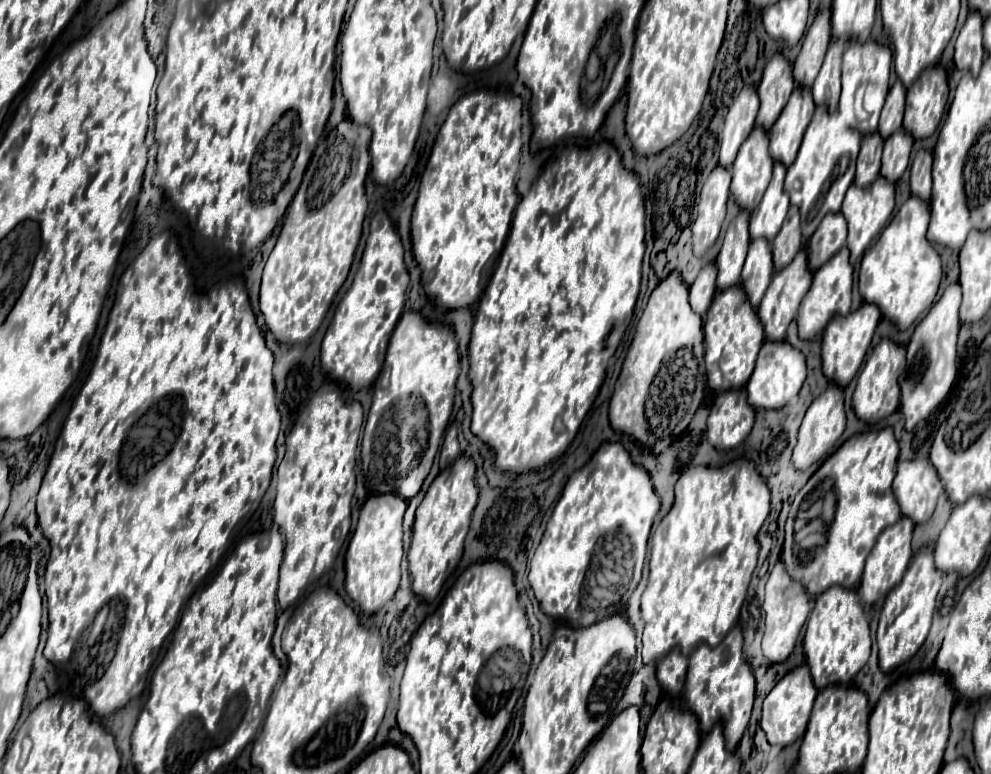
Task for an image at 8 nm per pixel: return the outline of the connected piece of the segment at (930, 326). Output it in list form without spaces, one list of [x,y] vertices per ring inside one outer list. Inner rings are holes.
[[[952,283],[946,287],[944,295],[932,305],[928,315],[918,323],[910,343],[908,343],[908,365],[904,371],[904,379],[900,381],[902,389],[902,401],[900,401],[900,411],[906,417],[906,429],[912,433],[918,423],[926,421],[936,407],[946,399],[950,393],[956,375],[958,375],[958,331],[960,331],[960,319],[958,319],[958,309],[960,309],[960,299],[962,291],[958,283]]]

